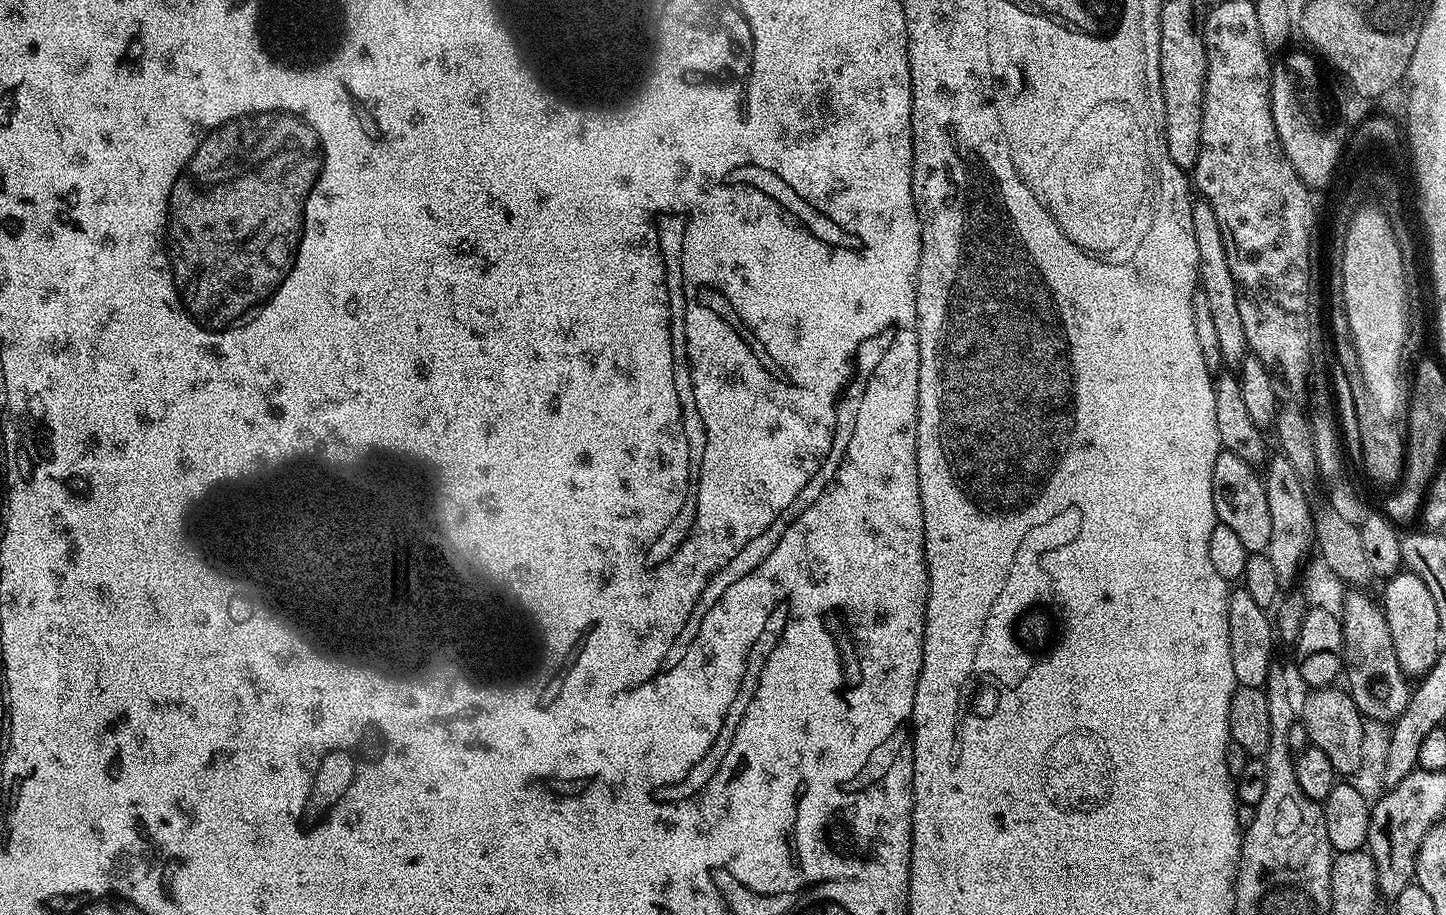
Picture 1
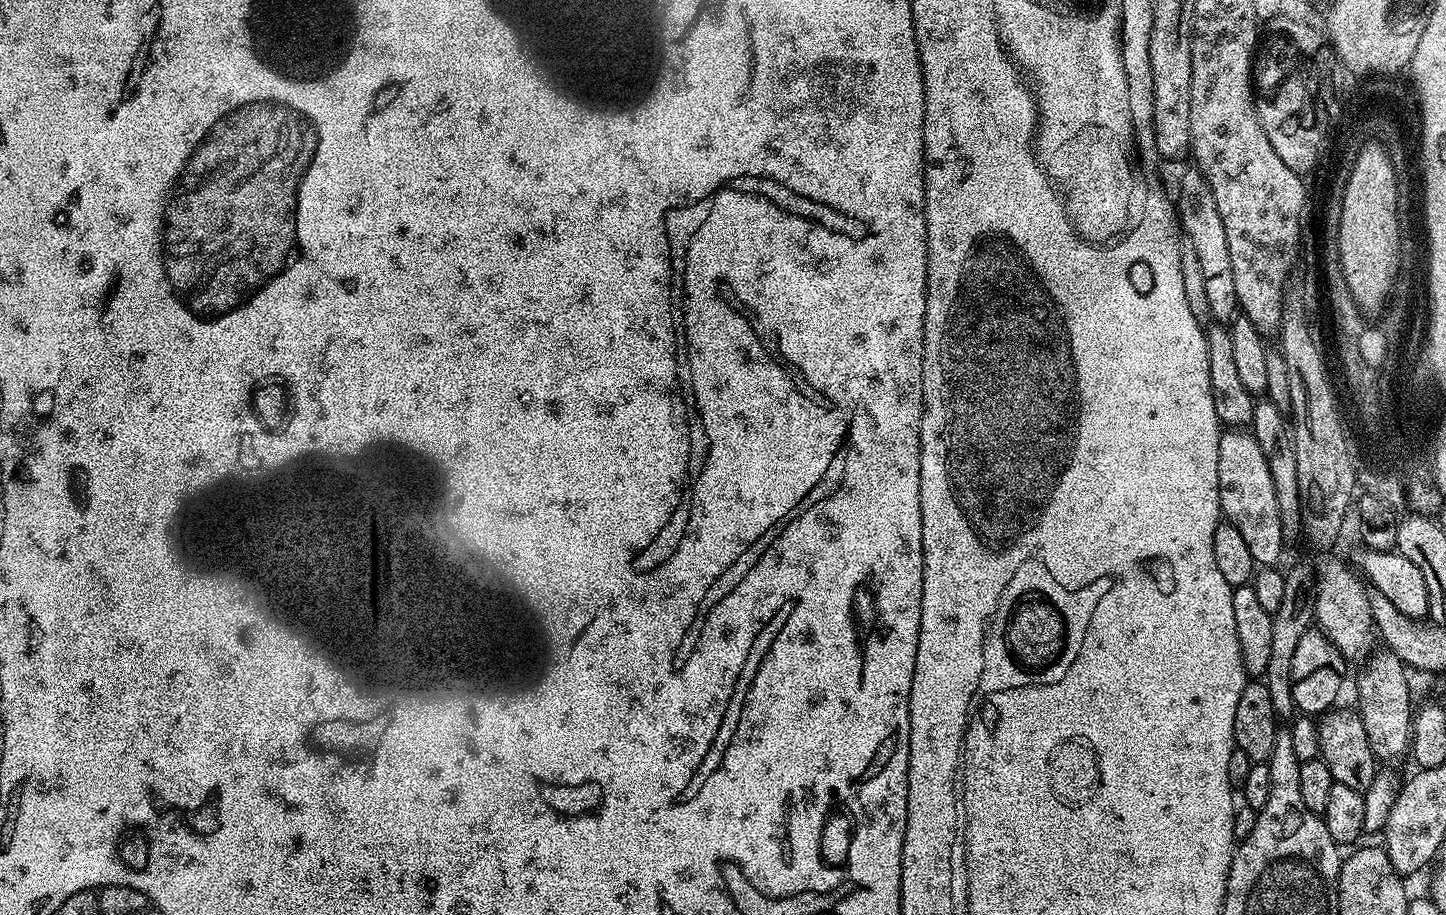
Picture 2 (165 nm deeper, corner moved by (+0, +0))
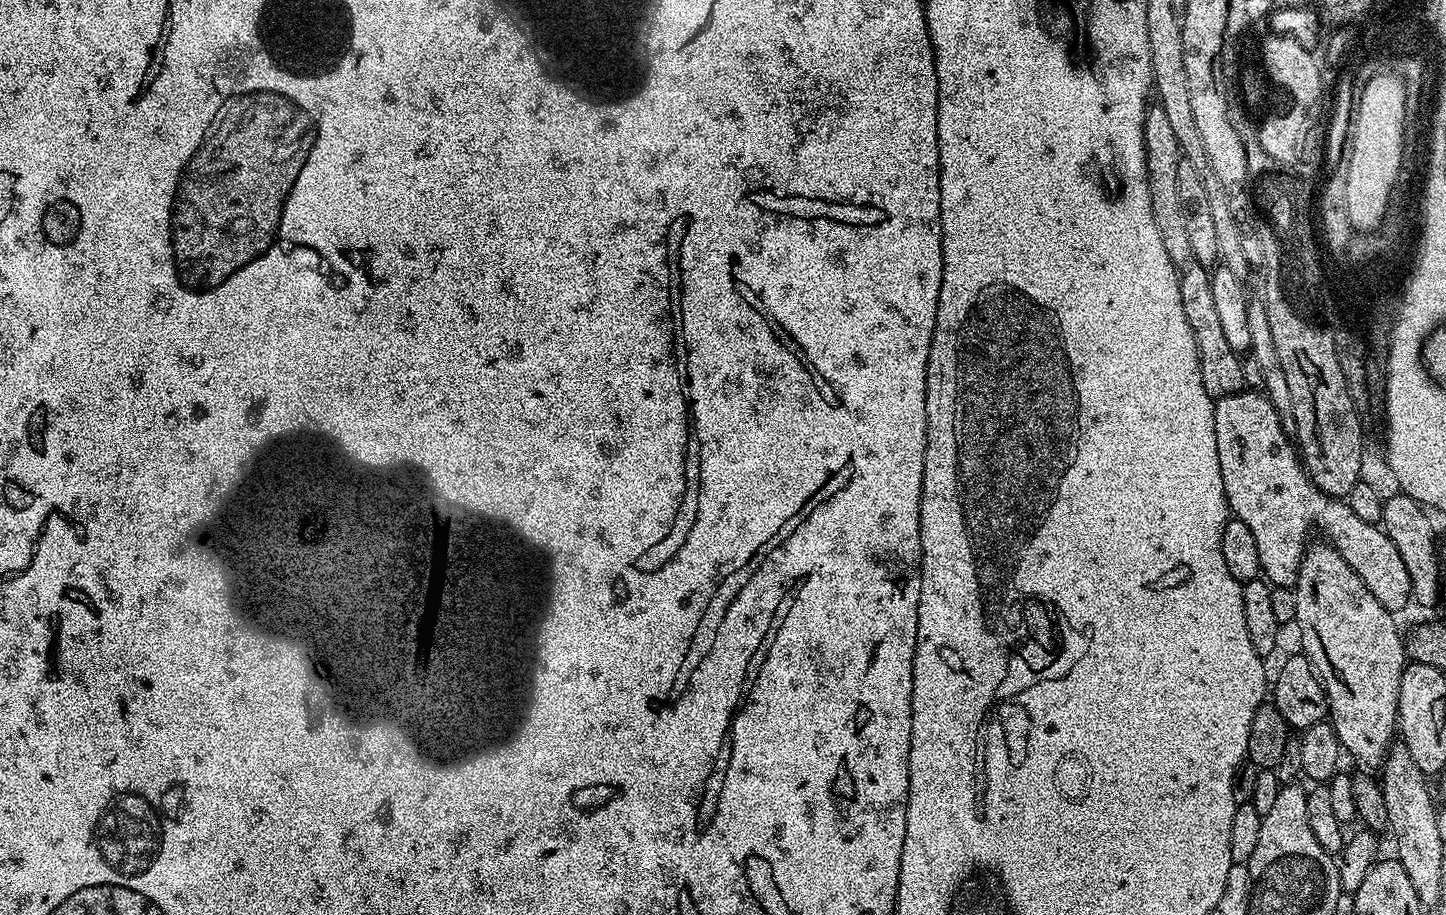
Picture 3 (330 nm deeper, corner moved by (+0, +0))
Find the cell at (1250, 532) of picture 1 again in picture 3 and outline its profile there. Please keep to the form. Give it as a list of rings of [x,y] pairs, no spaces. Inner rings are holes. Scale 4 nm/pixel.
[[[1245,390],[1235,392],[1233,396],[1223,396],[1215,401],[1216,413],[1214,414],[1214,430],[1218,442],[1218,466],[1222,466],[1222,486],[1228,499],[1231,515],[1237,520],[1246,522],[1250,534],[1254,534],[1254,543],[1258,546],[1258,562],[1263,579],[1269,585],[1277,588],[1295,589],[1302,543],[1300,535],[1304,532],[1304,524],[1313,520],[1325,532],[1327,543],[1346,558],[1346,562],[1366,582],[1366,590],[1386,606],[1386,610],[1393,614],[1400,614],[1412,600],[1412,587],[1410,574],[1406,574],[1406,566],[1394,542],[1384,533],[1383,527],[1362,522],[1354,510],[1343,499],[1327,496],[1322,490],[1313,486],[1312,479],[1304,471],[1304,465],[1293,441],[1282,430],[1282,422],[1278,410],[1268,401],[1267,395],[1260,390]]]

